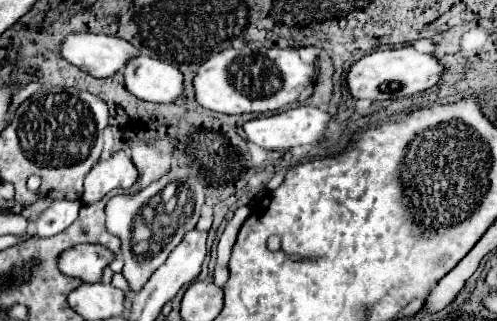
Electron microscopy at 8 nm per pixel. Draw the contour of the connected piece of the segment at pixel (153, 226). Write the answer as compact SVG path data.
M172 167L168 175L164 175L162 179L158 179L156 183L152 183L144 191L140 191L136 195L116 195L108 201L106 227L108 227L108 231L112 231L112 235L122 239L122 257L124 257L124 271L122 273L128 279L130 289L132 289L132 293L128 295L128 305L130 305L130 297L136 295L136 291L140 291L140 287L148 281L152 271L156 271L168 259L172 249L180 245L184 235L188 231L192 231L192 227L196 227L202 203L204 203L204 185L200 183L200 179L192 171L192 167Z

